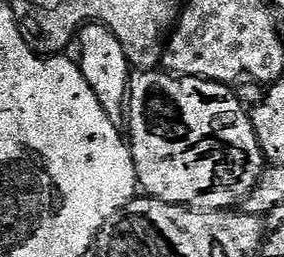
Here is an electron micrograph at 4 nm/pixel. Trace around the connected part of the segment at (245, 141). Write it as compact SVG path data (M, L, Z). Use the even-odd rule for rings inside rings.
M164 69L143 70L134 73L129 79L129 100L127 103L127 141L129 150L135 160L135 172L140 189L148 197L158 198L164 202L170 202L176 206L189 206L192 210L232 210L240 207L251 188L259 180L259 176L265 171L265 153L261 150L259 140L255 136L255 128L250 111L242 105L240 99L232 89L224 82L212 82L206 78L186 78L166 72Z

